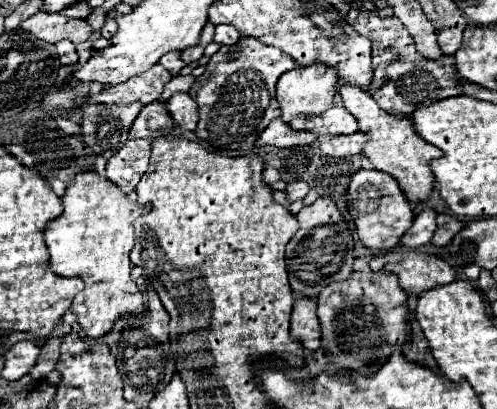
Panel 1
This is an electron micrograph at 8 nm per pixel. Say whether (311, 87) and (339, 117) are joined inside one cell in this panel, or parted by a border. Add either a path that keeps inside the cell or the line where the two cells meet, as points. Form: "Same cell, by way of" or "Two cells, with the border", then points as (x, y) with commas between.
Two cells, with the border (290, 124), (293, 121), (293, 118), (296, 117), (317, 117), (318, 115), (324, 114), (328, 109), (330, 109), (330, 107), (333, 107), (337, 102)

